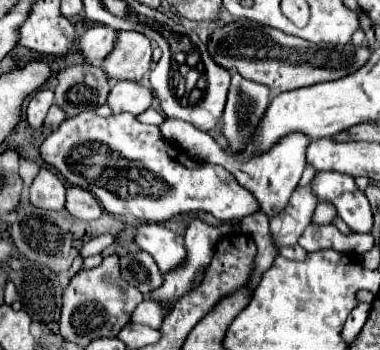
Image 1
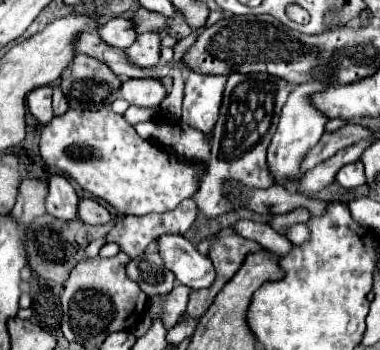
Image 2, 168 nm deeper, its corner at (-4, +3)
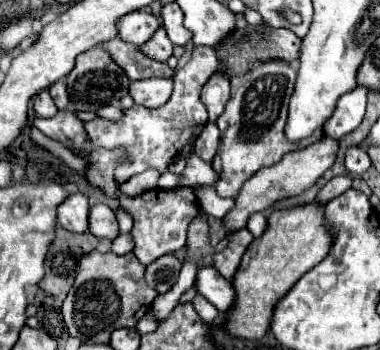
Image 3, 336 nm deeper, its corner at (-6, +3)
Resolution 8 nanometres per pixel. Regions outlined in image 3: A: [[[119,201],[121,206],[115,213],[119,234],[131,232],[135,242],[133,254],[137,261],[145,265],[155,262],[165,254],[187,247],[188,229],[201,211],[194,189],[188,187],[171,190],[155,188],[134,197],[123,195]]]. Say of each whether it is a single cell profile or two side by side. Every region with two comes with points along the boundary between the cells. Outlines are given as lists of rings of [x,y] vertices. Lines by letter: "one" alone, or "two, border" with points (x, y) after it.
A: two, border (121, 206), (130, 214), (132, 219), (131, 231)

